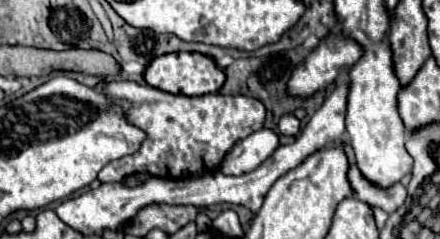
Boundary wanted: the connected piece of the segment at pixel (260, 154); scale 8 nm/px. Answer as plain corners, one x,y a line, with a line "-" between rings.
259,129
235,143
221,163
223,175
243,175
253,171
279,147
279,135
273,129

